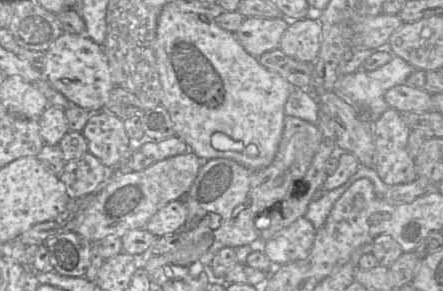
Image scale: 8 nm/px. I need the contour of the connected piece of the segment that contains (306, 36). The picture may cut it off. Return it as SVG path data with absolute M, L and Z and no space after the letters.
M306 17L289 21L281 37L279 49L297 61L314 63L319 54L320 44L320 23Z

